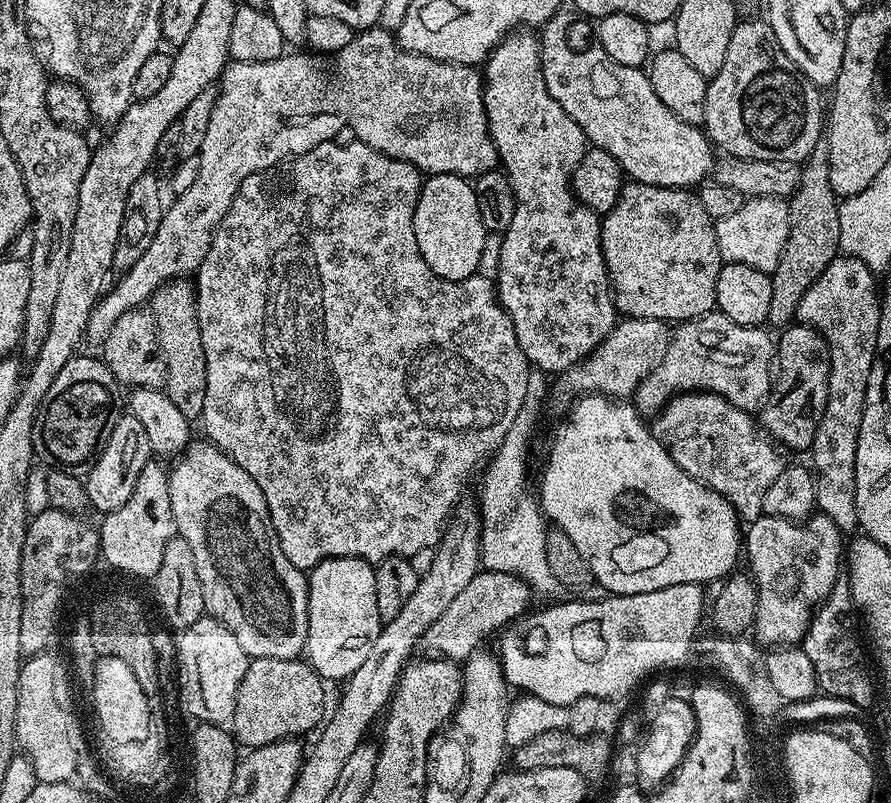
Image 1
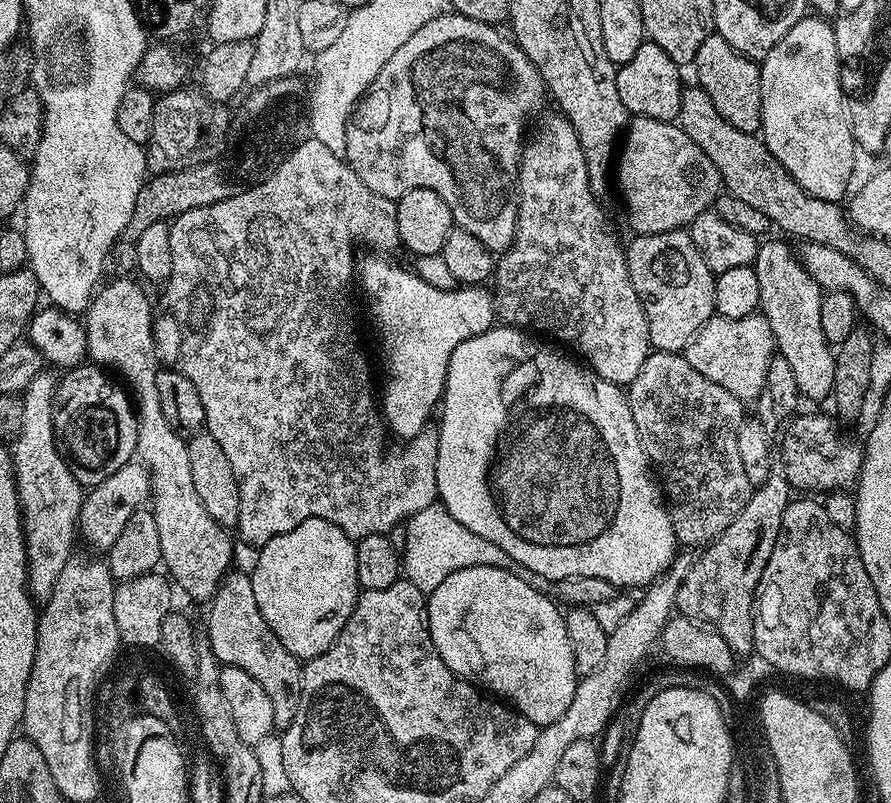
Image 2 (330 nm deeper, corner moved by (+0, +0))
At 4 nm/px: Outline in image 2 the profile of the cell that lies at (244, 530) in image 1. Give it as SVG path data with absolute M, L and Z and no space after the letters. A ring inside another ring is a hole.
M112 280L108 285L106 284L93 295L92 303L86 309L88 320L85 319L83 325L88 339L88 356L96 359L100 366L107 366L109 369L117 368L128 379L127 387L134 393L134 404L138 409L136 418L138 460L148 468L152 476L150 510L158 522L160 559L163 567L168 567L167 575L179 591L181 588L192 600L208 602L216 595L220 583L233 567L232 540L228 537L231 535L229 529L214 522L214 518L206 514L206 506L202 506L202 498L198 498L198 490L194 490L194 477L190 475L190 454L185 437L174 431L170 422L166 422L166 414L162 414L162 402L158 402L156 340L152 337L152 304L148 301L147 294L132 280Z

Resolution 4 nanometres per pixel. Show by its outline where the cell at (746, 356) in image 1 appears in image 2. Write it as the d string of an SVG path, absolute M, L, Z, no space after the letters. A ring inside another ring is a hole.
M808 412L805 416L797 414L788 421L779 437L781 440L780 446L778 442L778 464L788 479L788 485L797 493L843 492L855 489L860 479L864 461L861 441L840 436L839 430L836 429L837 421L829 416L819 416L816 412Z

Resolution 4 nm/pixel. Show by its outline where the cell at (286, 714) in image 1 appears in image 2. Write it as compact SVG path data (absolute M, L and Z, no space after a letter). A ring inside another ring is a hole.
M229 571L220 583L216 595L210 601L212 609L208 612L206 635L211 643L212 656L215 660L220 661L221 665L238 666L242 670L246 670L246 674L254 677L258 686L262 686L262 690L266 690L267 696L270 697L270 706L274 706L274 729L283 730L290 726L290 722L294 722L294 714L298 714L304 685L302 661L294 654L290 654L290 650L286 650L286 646L282 646L282 642L278 642L278 634L274 634L274 630L270 630L270 626L266 626L266 618L262 618L262 610L258 610L258 602L254 602L254 586L251 575L247 571L236 571Z

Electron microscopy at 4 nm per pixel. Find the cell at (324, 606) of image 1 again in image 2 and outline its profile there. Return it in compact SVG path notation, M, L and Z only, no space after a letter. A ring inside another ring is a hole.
M310 518L302 522L302 526L294 526L294 530L278 534L278 538L270 538L270 542L266 542L255 556L256 565L250 568L254 602L258 602L262 618L266 618L266 626L270 626L270 630L278 634L278 642L282 642L282 646L286 646L286 650L290 650L290 654L302 662L310 661L325 652L346 626L362 591L358 582L356 541L338 530L334 522Z

